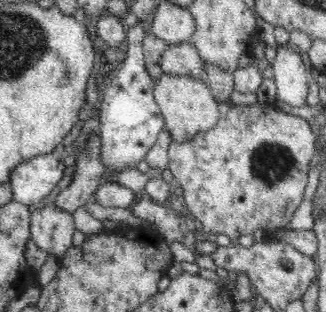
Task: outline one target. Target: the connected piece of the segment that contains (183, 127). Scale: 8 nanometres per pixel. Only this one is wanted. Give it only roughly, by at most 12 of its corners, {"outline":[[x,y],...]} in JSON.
{"outline":[[161,74],[152,87],[164,129],[187,142],[219,119],[206,83]]}

